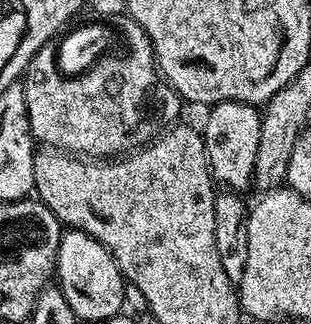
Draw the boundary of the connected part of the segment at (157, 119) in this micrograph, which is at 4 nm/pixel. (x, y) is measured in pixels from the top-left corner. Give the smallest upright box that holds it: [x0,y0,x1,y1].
[23,21,183,160]

